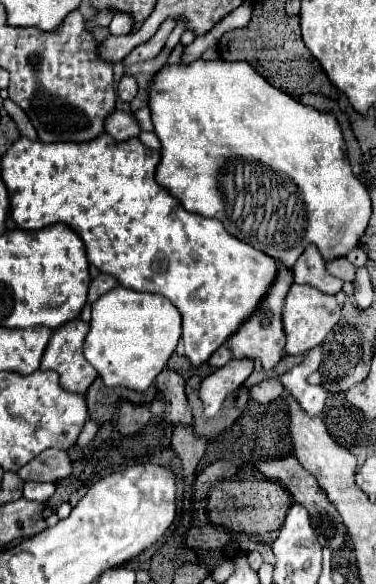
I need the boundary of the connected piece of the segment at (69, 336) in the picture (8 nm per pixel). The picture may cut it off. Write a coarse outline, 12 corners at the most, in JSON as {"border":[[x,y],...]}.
{"border":[[88,324],[54,330],[40,370],[66,392],[86,394],[98,376],[82,354]]}

